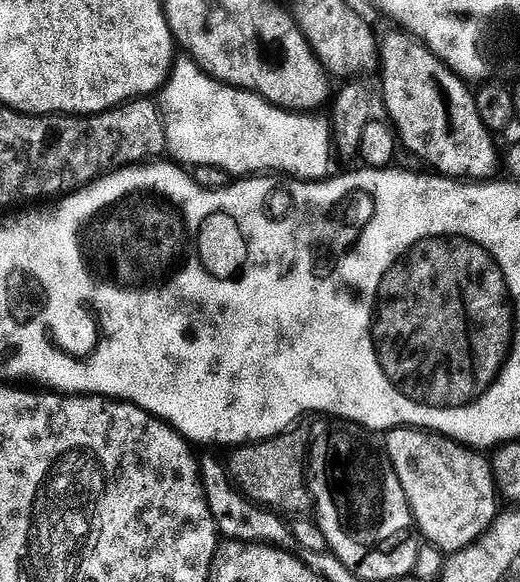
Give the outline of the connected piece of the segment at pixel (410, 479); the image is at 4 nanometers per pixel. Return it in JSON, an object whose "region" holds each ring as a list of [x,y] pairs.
{"region":[[[418,428],[389,430],[386,431],[385,438],[387,438],[385,454],[401,480],[401,488],[411,506],[414,525],[424,539],[428,538],[426,541],[432,547],[438,547],[443,552],[463,550],[467,546],[475,545],[488,530],[492,529],[497,518],[497,514],[495,515],[496,479],[492,474],[492,463],[479,455],[482,453],[451,438],[444,438],[441,434]]]}

